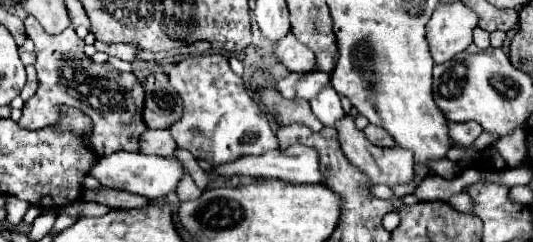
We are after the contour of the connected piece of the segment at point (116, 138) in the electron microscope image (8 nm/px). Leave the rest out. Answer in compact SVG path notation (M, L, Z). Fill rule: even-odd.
M32 16L24 20L26 36L36 44L36 72L38 72L38 90L36 94L24 102L22 118L18 124L22 128L44 128L56 122L56 106L66 104L82 110L92 118L94 130L88 138L88 146L98 156L108 156L118 150L138 152L138 138L146 130L142 122L142 106L144 106L144 90L134 74L122 74L112 68L108 62L96 64L92 58L84 54L86 42L78 38L74 28L66 28L62 34L46 34L40 22Z

